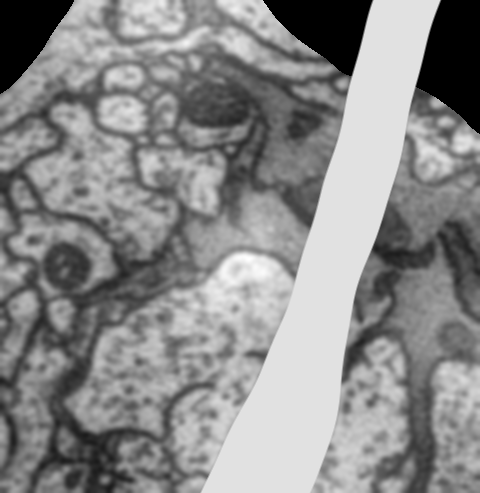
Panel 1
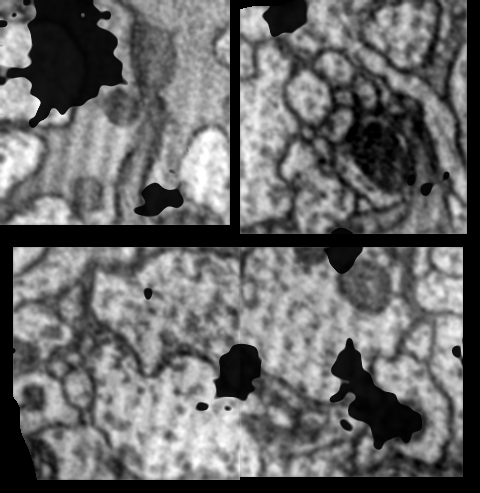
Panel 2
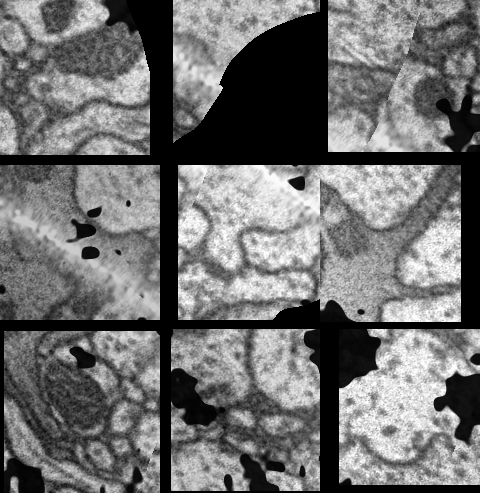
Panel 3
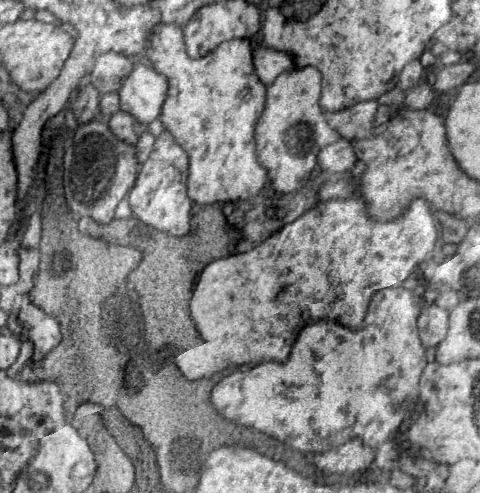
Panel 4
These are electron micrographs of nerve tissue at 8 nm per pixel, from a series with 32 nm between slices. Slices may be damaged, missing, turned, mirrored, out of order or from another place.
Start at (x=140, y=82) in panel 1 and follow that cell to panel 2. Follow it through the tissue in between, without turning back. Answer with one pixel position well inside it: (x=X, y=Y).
(x=334, y=67)

